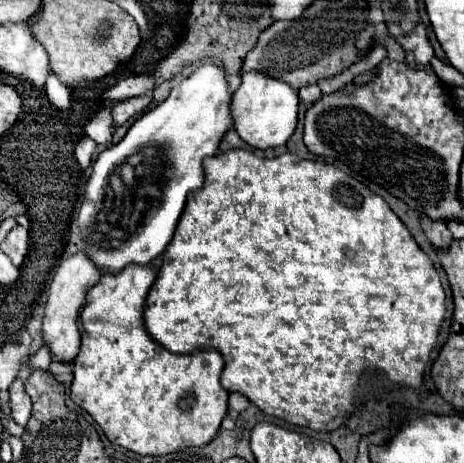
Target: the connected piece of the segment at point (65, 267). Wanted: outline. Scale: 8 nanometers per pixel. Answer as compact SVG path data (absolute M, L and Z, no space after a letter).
M84 251L68 257L66 261L60 263L60 267L56 269L56 275L50 283L50 291L48 291L48 303L46 303L46 311L44 311L44 321L42 321L42 337L46 341L46 345L52 351L52 357L56 361L72 361L78 351L80 351L80 329L78 329L78 319L80 319L80 311L84 307L86 301L86 293L90 287L94 287L102 277L102 269L88 259L88 255Z

